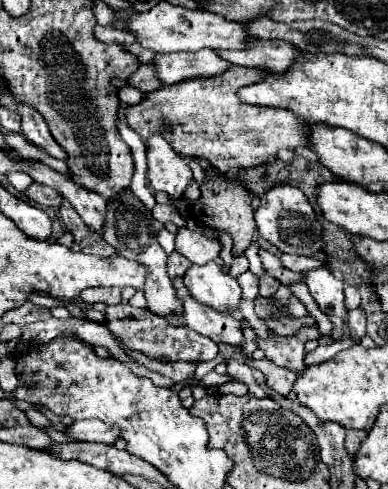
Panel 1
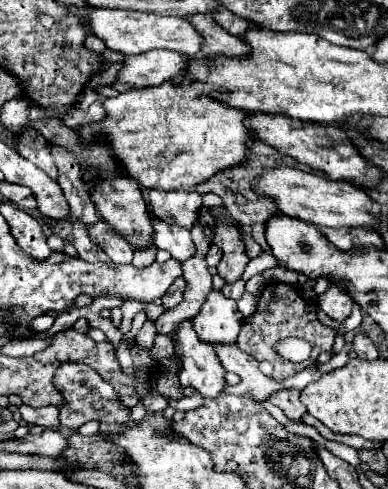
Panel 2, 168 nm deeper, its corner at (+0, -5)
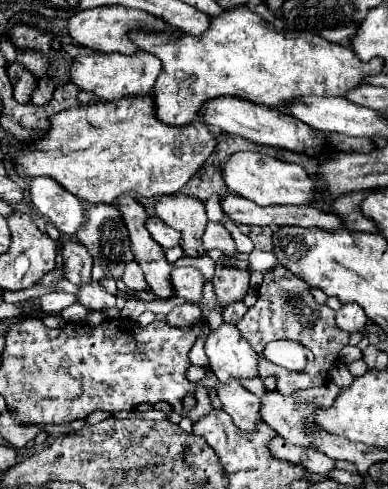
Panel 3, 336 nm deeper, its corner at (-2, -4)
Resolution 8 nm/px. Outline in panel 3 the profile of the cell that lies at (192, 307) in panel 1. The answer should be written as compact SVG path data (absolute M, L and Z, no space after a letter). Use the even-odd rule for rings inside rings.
M326 382L322 386L316 386L316 388L306 388L306 390L296 390L294 394L286 396L286 394L280 394L278 390L266 390L264 396L260 398L260 416L262 420L274 428L280 436L284 436L288 442L292 444L300 444L300 446L312 446L310 442L310 436L306 434L304 430L304 424L302 420L304 418L312 418L312 410L314 406L330 406L330 402L334 402L334 398L338 396L338 386L334 382Z

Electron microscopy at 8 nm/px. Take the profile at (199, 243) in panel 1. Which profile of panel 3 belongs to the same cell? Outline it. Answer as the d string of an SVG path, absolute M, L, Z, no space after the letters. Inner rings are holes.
M150 216L146 222L148 232L152 234L152 238L162 246L162 248L172 248L172 246L180 246L180 238L182 234L170 226L164 224L164 220L160 220L158 216Z

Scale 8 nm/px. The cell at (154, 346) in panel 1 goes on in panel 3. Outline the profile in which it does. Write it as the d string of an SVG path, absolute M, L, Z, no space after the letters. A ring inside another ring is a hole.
M98 282L82 284L76 298L80 304L84 304L92 310L104 310L104 308L112 308L116 304L116 296L106 292Z

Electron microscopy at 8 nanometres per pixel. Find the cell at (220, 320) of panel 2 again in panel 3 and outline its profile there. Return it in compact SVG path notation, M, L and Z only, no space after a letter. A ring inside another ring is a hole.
M222 322L216 330L210 330L204 350L210 360L210 368L220 382L258 376L258 354L232 322Z

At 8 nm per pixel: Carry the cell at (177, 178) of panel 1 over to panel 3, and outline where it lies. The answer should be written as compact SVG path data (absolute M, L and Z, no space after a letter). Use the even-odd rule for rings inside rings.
M160 196L156 202L156 216L182 234L182 248L188 256L204 254L202 234L208 224L204 202L192 196Z

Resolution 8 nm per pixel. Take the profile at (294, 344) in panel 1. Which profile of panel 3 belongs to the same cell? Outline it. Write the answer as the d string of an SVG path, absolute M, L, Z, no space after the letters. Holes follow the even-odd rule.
M278 264L274 270L264 272L264 282L258 288L256 304L248 308L248 312L242 316L242 320L236 326L240 334L250 342L254 352L258 352L260 356L258 374L262 378L276 376L278 380L276 388L284 394L292 394L294 390L320 386L322 382L328 382L328 368L338 360L338 352L342 346L348 344L348 336L350 336L348 332L338 330L334 322L334 310L328 308L326 304L318 304L310 294L310 286L302 278L286 270L282 264ZM280 338L302 340L302 344L314 352L314 362L310 362L310 366L306 366L300 372L290 372L286 368L268 362L262 350L270 340L280 340Z

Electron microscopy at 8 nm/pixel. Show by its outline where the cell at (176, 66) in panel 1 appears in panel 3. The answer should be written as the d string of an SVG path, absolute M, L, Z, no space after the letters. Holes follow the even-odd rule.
M138 52L134 56L124 54L92 54L92 56L76 56L70 76L72 82L80 86L80 90L90 90L102 100L136 96L140 92L150 92L158 74L162 70L162 62L150 52Z

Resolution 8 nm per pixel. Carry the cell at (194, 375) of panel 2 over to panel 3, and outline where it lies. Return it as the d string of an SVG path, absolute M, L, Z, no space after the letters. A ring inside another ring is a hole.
M230 380L226 384L218 382L216 396L240 430L254 430L256 422L260 420L256 394L248 392L238 380Z

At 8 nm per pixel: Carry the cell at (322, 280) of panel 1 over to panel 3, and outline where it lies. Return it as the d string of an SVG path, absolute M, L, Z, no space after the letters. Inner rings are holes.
M354 302L350 304L342 304L340 310L336 312L336 322L338 328L346 330L346 332L360 332L366 326L366 314L360 306L356 306Z

